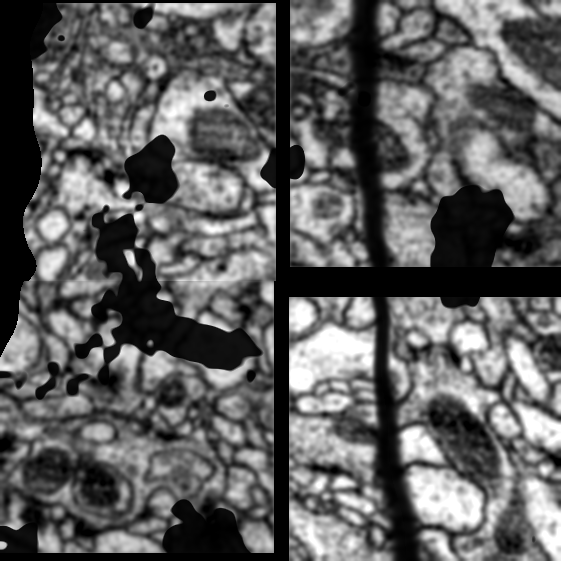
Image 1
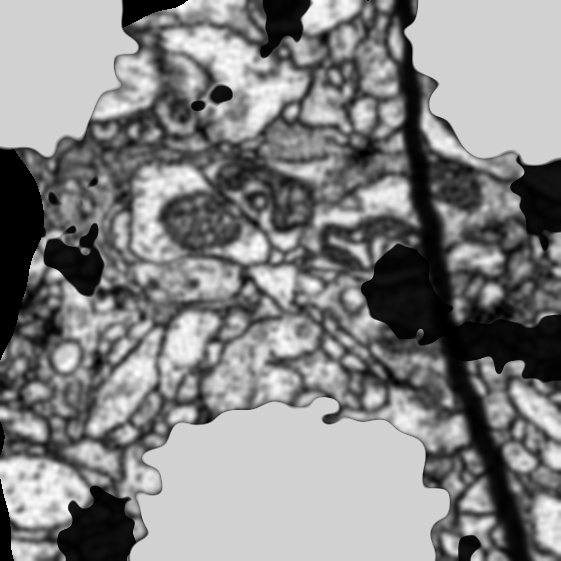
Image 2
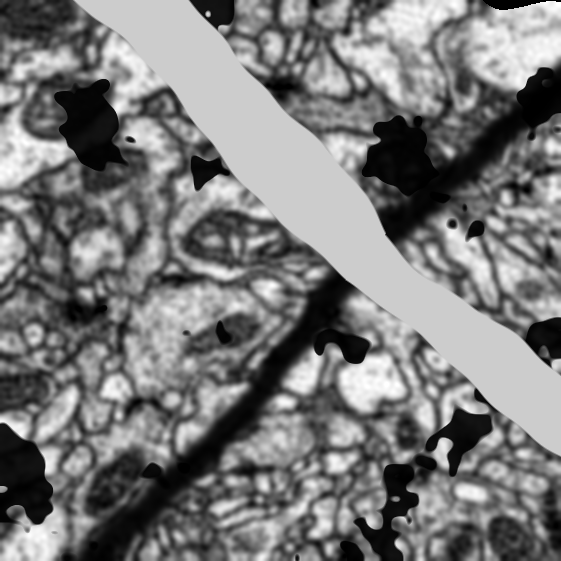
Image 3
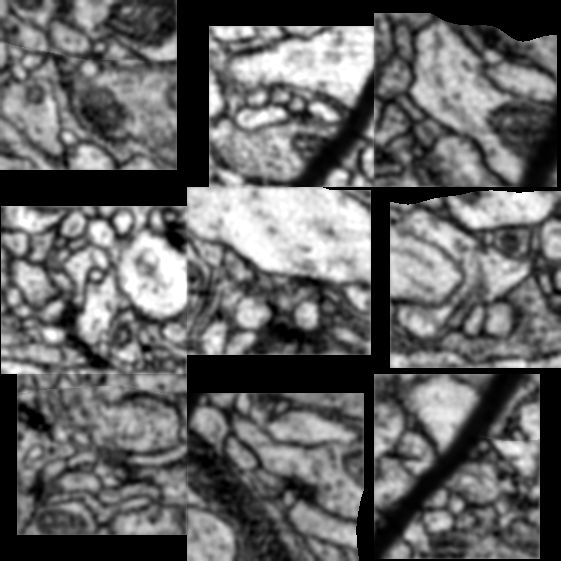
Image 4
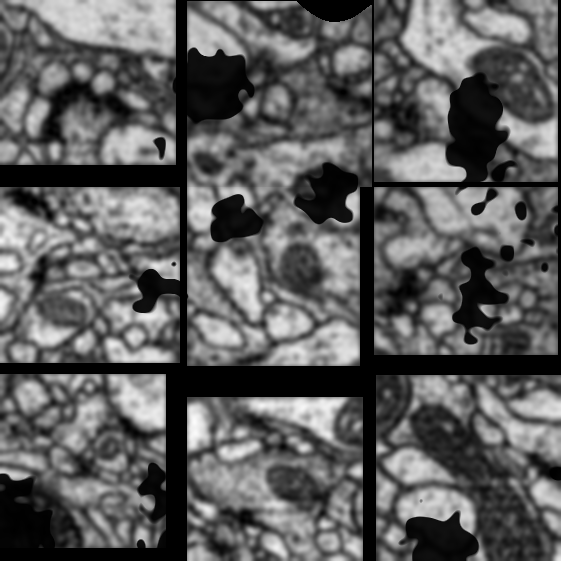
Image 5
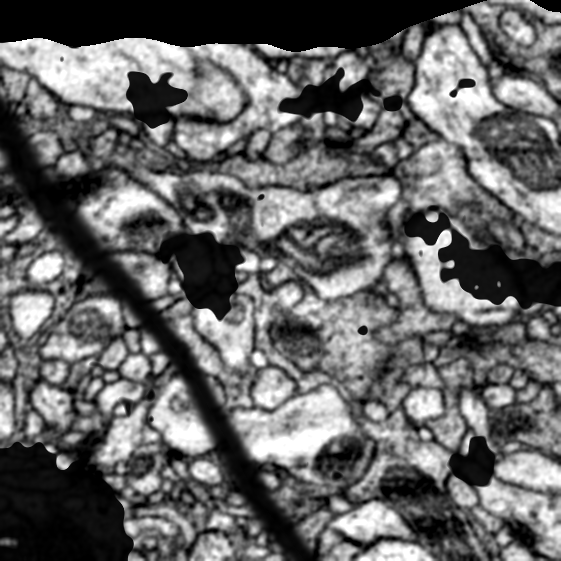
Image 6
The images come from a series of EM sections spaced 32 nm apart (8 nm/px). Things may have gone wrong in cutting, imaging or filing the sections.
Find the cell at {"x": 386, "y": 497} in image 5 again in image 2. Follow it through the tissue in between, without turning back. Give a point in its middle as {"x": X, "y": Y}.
{"x": 475, "y": 529}

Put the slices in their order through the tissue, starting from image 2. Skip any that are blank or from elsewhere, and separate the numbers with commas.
2, 3, 1, 6, 4, 5

